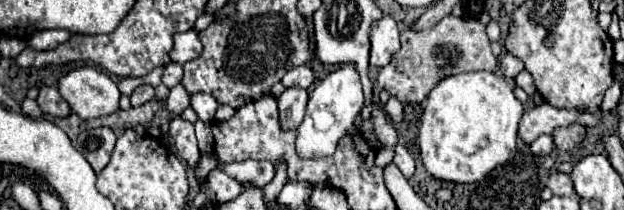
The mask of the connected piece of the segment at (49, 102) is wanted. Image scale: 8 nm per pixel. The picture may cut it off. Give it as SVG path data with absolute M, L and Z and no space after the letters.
M54 86L40 88L40 94L38 94L36 102L38 102L38 106L40 106L40 110L44 114L60 116L60 118L64 118L64 116L70 114L68 102L64 102L64 98L60 98L60 94L58 94L58 90Z

